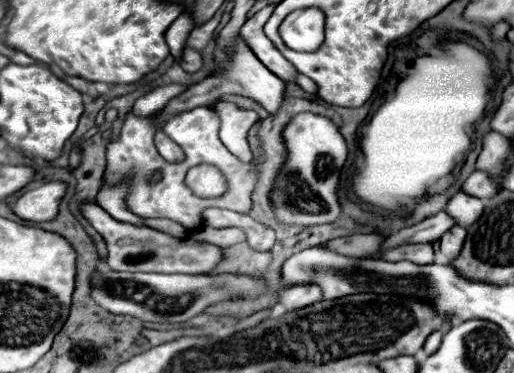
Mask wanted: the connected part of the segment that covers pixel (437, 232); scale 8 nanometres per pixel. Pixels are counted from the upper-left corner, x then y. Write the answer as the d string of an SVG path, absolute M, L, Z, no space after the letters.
M444 211L432 215L432 217L426 217L424 221L412 225L412 227L406 227L406 229L400 229L398 233L390 235L386 239L384 245L404 245L404 243L416 243L416 241L434 241L434 239L440 239L442 233L446 229L450 229L454 223L452 219L448 219L444 215Z

